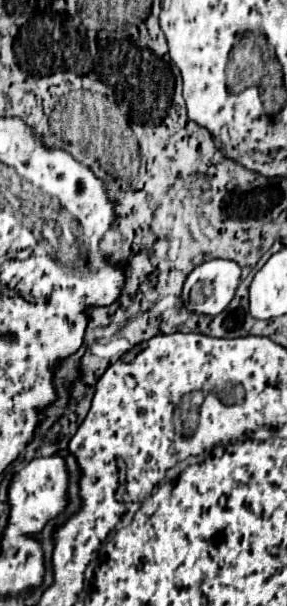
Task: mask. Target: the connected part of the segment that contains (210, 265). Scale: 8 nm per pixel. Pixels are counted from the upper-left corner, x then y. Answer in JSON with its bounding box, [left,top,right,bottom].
[185,260,241,316]

